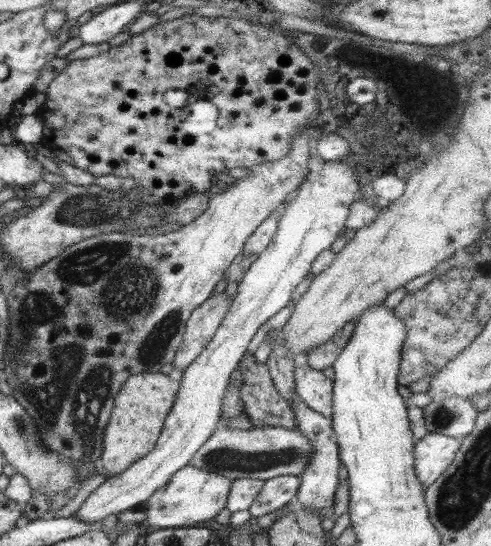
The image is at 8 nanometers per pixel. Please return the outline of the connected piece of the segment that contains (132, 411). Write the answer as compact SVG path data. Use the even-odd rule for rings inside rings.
M142 372L130 376L115 397L112 415L104 431L104 453L101 457L107 478L119 475L131 464L154 450L179 392L181 373Z

